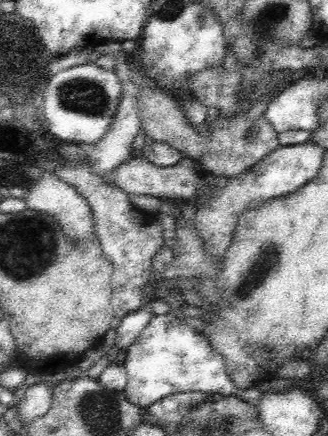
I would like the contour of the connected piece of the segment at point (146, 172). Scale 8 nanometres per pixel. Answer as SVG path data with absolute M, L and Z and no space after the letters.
M135 154L124 164L120 165L111 176L111 184L119 186L122 190L131 194L146 194L163 200L173 201L174 198L193 200L199 192L198 182L207 173L203 166L190 158L183 157L174 166L156 166L145 160L142 156Z

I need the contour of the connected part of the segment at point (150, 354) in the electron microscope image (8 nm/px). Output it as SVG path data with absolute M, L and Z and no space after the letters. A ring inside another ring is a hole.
M171 313L153 315L150 322L143 328L139 337L126 350L126 361L123 365L127 375L125 389L128 401L146 410L152 402L161 401L170 397L170 394L182 392L202 392L213 397L228 397L238 393L238 388L225 372L225 361L218 355L204 332L198 333L195 329L184 323L183 319Z

